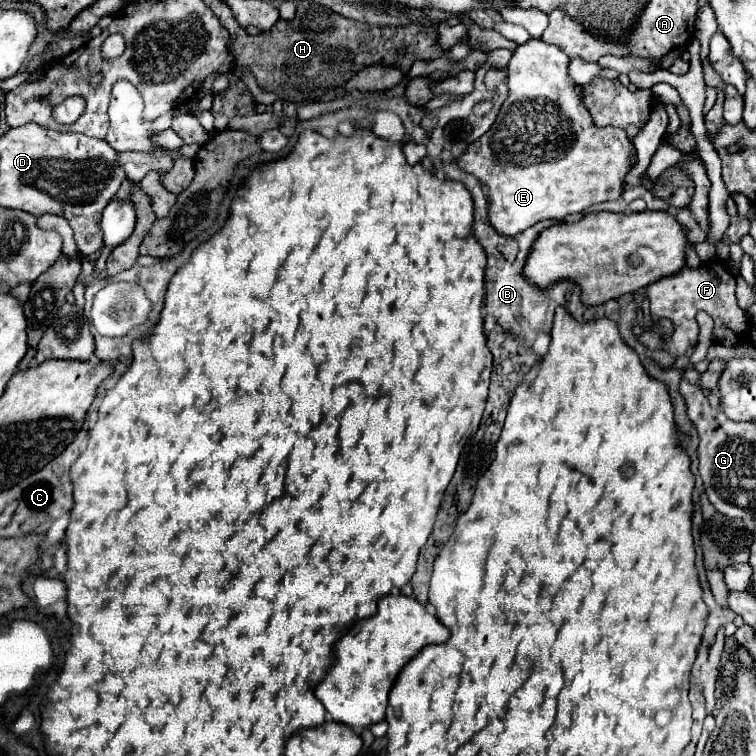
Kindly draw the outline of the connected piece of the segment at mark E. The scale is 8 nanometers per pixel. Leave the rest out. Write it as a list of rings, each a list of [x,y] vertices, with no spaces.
[[[527,41],[513,51],[509,69],[509,97],[501,105],[491,129],[471,143],[459,157],[461,169],[475,175],[489,189],[489,221],[501,235],[519,235],[543,219],[563,221],[567,215],[583,213],[595,203],[617,201],[623,193],[627,173],[635,167],[633,141],[619,127],[595,127],[589,111],[583,107],[581,87],[567,75],[569,57],[545,41]]]

